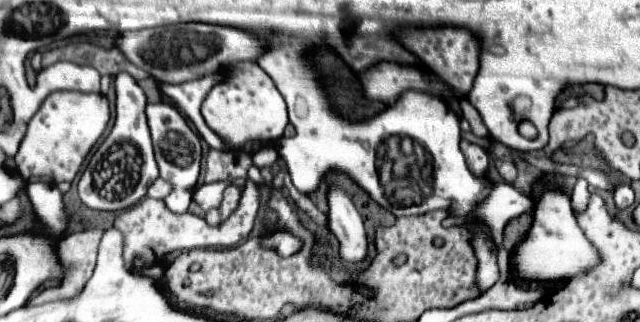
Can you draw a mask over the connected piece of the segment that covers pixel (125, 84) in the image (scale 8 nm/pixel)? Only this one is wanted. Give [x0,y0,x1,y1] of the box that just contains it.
[79,74,159,210]

